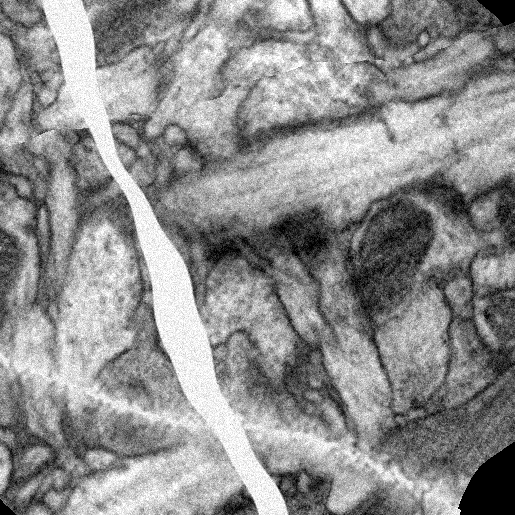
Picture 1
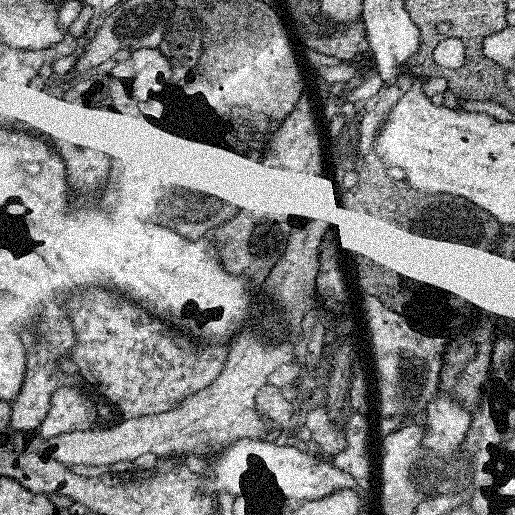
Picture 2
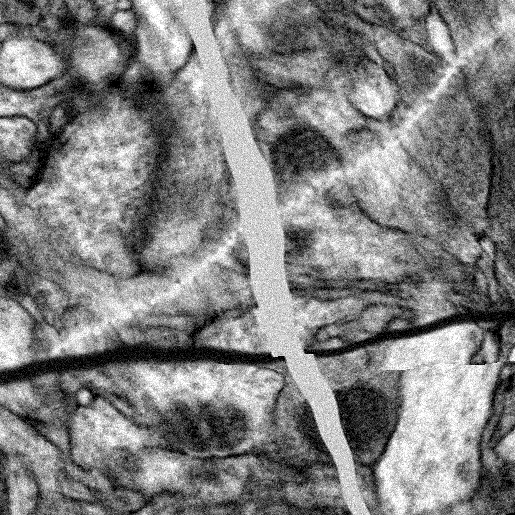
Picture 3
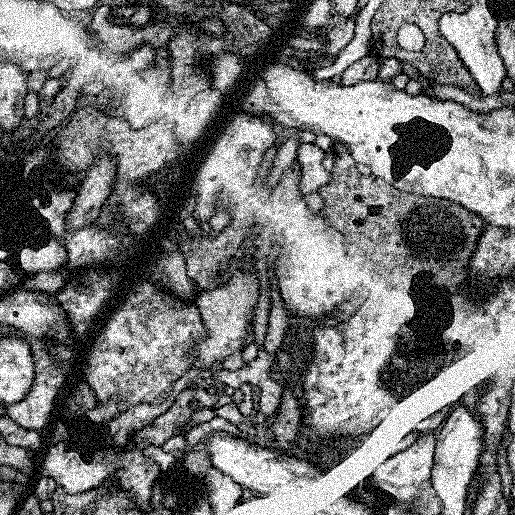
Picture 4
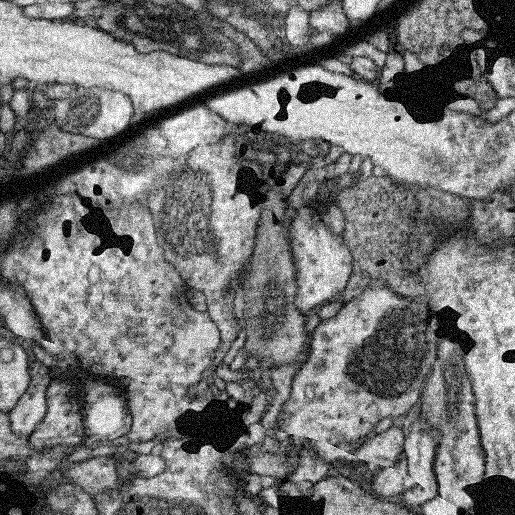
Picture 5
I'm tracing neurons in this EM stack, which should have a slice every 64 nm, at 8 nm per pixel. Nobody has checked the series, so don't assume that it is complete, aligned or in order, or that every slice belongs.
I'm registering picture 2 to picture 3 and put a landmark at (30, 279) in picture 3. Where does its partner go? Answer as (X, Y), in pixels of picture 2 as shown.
(212, 439)

